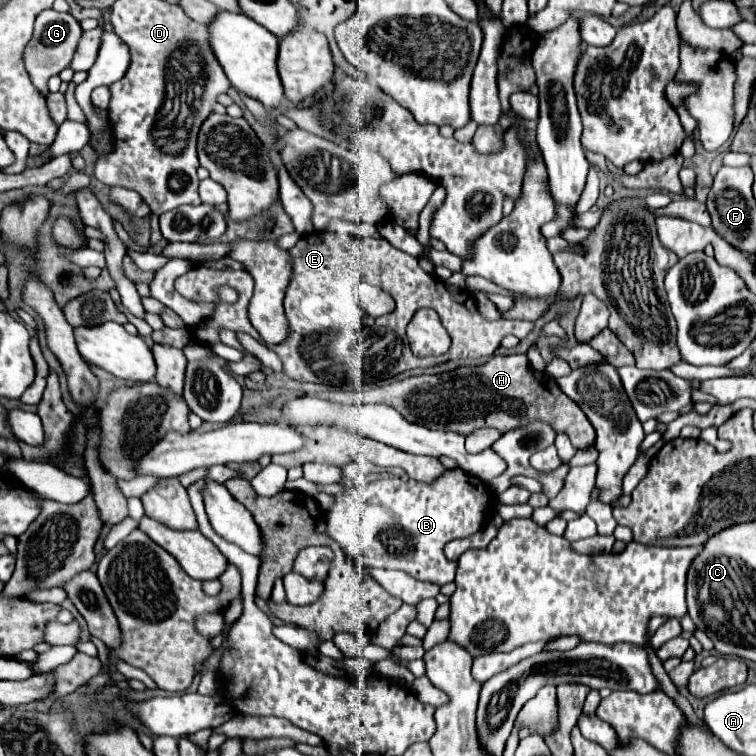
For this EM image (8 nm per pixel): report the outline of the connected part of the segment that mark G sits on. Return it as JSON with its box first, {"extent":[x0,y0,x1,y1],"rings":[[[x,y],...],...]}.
{"extent":[23,9,83,97],"rings":[[[45,9],[37,15],[35,21],[35,33],[33,39],[29,41],[29,45],[25,47],[23,53],[23,63],[27,73],[31,75],[33,85],[47,97],[49,89],[47,89],[47,79],[53,75],[59,75],[65,67],[69,67],[73,55],[75,55],[75,47],[79,45],[79,39],[83,35],[83,29],[79,25],[79,21],[71,15],[71,13],[59,13],[55,9]]]}

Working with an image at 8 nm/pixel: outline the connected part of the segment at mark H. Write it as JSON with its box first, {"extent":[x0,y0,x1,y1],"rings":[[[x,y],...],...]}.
{"extent":[353,355,595,449],"rings":[[[497,355],[479,367],[461,367],[441,375],[419,375],[395,381],[373,391],[353,395],[355,403],[385,403],[395,407],[407,421],[425,425],[437,431],[453,431],[469,435],[483,427],[495,427],[505,433],[525,427],[533,421],[551,425],[557,433],[569,435],[575,449],[595,445],[595,429],[579,409],[543,371],[535,371],[525,355]]]}

